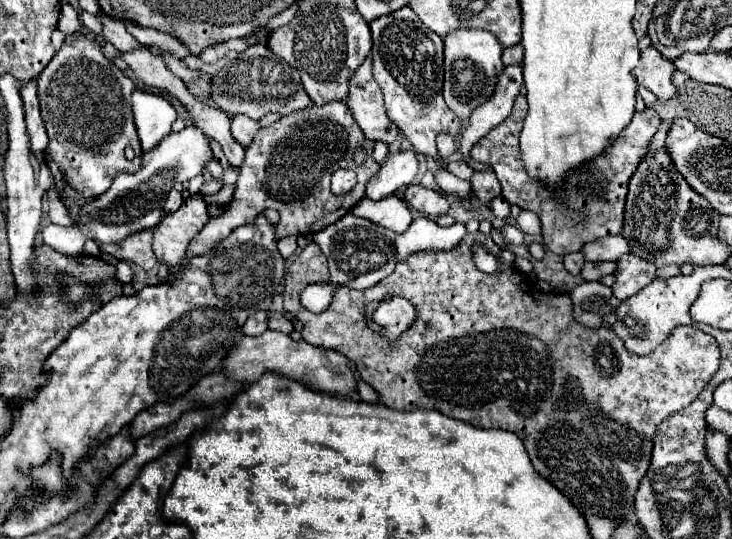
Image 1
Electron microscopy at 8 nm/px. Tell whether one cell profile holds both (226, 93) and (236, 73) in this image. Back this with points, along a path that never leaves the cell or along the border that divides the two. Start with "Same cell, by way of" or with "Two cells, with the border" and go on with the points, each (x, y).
Same cell, by way of (241, 87)

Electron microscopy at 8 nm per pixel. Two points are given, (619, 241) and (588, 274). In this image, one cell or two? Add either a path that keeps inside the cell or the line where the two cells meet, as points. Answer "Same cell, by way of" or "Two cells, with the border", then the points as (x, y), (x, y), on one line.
Two cells, with the border (588, 262), (616, 262)

